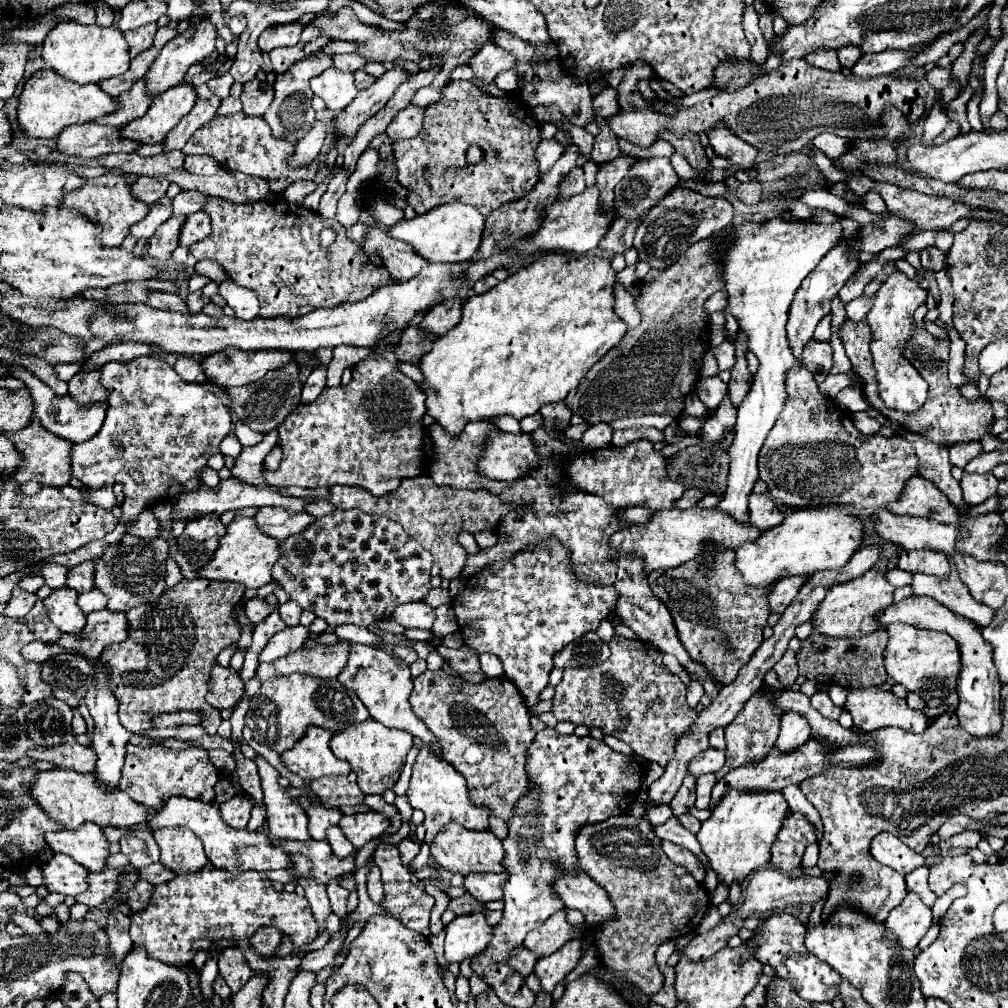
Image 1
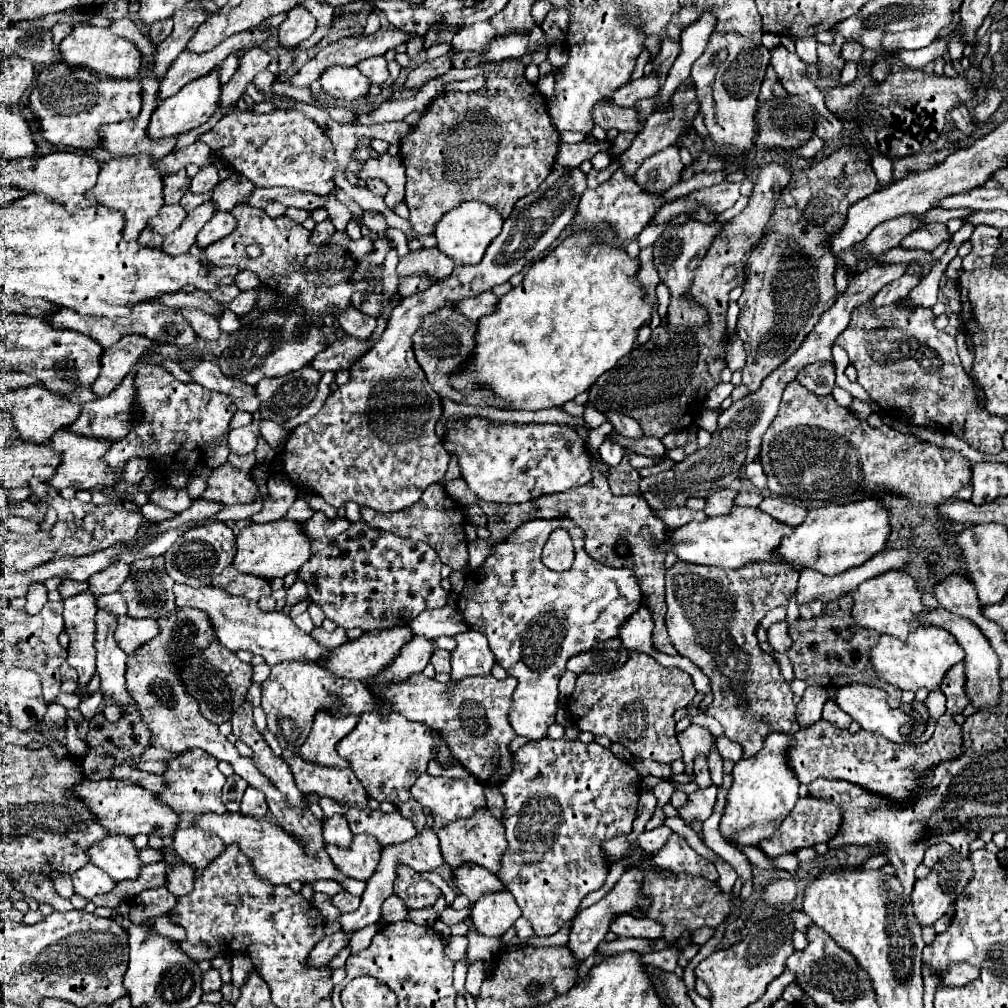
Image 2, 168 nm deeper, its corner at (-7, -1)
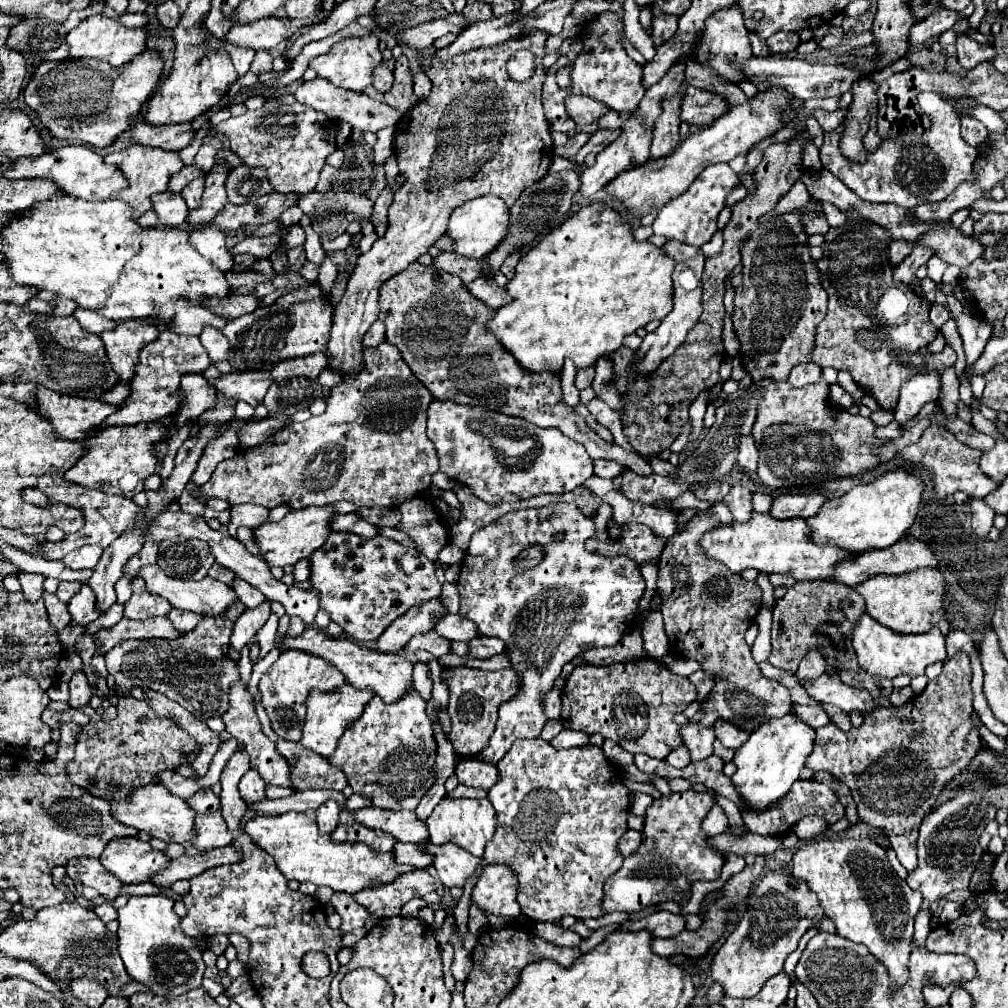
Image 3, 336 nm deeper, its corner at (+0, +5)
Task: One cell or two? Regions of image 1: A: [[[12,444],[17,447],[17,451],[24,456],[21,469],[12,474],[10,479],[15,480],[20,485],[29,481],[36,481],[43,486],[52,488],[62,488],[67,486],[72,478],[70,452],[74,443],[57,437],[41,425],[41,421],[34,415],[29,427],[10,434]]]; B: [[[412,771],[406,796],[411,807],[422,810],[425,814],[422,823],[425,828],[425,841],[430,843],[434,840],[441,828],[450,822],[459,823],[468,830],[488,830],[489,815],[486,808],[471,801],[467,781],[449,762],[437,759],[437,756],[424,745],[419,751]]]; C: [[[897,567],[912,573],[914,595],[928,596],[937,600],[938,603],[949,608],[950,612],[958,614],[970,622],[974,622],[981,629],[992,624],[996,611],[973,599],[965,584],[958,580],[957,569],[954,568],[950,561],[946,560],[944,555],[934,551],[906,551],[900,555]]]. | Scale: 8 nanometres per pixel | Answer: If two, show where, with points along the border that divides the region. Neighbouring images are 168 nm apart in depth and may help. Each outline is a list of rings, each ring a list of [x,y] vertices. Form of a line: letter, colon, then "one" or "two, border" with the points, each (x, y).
A: one
B: one
C: two, border (951, 564), (947, 579), (926, 575), (919, 571), (912, 573)

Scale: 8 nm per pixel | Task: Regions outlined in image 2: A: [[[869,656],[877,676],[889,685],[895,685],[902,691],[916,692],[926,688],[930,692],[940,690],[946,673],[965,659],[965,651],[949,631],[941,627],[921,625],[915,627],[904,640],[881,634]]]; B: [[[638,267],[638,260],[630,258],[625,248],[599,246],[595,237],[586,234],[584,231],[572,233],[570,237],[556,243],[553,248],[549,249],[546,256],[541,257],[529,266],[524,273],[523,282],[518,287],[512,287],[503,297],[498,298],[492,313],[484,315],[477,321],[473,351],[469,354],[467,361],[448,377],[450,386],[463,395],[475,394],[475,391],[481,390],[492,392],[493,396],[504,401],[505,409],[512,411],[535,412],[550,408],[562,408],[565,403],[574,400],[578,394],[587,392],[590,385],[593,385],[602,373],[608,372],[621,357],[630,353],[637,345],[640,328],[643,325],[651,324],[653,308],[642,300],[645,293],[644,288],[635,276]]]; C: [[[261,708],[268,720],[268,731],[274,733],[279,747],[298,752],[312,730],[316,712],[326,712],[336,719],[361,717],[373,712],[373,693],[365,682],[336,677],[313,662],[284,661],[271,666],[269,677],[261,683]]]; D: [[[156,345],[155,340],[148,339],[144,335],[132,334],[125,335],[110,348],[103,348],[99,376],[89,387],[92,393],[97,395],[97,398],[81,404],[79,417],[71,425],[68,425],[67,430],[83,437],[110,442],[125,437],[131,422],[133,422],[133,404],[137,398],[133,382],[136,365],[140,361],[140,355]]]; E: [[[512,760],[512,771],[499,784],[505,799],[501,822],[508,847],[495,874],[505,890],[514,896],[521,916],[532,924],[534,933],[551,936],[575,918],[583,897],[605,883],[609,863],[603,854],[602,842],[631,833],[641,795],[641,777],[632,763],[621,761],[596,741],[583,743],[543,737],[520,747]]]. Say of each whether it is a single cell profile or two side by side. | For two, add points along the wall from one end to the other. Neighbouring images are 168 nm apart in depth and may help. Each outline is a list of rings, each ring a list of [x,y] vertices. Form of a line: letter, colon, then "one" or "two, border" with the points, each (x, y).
A: one
B: one
C: one
D: two, border (135, 368), (113, 390), (104, 396), (97, 397)
E: one

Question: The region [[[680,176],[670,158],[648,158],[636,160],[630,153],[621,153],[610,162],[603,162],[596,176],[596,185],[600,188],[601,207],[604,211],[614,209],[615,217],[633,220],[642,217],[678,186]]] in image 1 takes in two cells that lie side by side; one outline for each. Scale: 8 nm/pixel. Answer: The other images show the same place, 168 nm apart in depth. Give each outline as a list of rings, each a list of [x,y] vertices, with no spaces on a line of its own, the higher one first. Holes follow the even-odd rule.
[[[621,153],[610,162],[603,162],[596,176],[596,185],[600,188],[601,207],[608,211],[614,207],[614,189],[620,180],[624,179],[629,169],[636,164],[636,159],[630,153]]]
[[[648,158],[636,160],[636,164],[629,169],[624,179],[617,183],[614,189],[614,211],[615,217],[633,220],[642,217],[652,206],[655,206],[669,193],[678,186],[680,176],[675,173],[675,169],[670,158]]]

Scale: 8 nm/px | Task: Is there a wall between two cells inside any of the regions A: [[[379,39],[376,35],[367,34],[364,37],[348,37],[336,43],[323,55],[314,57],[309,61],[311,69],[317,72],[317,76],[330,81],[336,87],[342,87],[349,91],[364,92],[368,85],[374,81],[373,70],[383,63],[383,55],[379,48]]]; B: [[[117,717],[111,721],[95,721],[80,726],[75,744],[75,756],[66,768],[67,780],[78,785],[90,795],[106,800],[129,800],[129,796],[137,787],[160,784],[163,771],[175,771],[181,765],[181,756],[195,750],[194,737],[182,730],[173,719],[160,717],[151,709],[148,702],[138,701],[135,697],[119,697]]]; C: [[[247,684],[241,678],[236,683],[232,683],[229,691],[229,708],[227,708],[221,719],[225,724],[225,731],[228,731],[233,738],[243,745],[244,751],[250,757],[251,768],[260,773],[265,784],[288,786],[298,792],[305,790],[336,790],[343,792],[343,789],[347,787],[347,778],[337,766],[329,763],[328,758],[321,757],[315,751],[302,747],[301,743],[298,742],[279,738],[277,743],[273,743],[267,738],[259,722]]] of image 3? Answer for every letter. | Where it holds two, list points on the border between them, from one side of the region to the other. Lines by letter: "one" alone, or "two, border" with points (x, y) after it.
A: one
B: one
C: two, border (276, 743), (276, 750), (288, 764), (291, 786)

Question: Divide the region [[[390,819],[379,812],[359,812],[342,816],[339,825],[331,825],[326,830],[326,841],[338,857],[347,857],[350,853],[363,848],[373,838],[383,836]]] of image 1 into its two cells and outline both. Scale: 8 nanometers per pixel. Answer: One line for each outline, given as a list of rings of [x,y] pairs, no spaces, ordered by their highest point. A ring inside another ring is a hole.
[[[370,811],[343,815],[338,826],[347,840],[353,844],[353,847],[359,850],[373,838],[383,836],[390,824],[390,819],[383,814]]]
[[[331,825],[326,830],[326,841],[329,842],[333,853],[338,857],[347,857],[350,853],[356,851],[353,844],[343,835],[338,825]]]

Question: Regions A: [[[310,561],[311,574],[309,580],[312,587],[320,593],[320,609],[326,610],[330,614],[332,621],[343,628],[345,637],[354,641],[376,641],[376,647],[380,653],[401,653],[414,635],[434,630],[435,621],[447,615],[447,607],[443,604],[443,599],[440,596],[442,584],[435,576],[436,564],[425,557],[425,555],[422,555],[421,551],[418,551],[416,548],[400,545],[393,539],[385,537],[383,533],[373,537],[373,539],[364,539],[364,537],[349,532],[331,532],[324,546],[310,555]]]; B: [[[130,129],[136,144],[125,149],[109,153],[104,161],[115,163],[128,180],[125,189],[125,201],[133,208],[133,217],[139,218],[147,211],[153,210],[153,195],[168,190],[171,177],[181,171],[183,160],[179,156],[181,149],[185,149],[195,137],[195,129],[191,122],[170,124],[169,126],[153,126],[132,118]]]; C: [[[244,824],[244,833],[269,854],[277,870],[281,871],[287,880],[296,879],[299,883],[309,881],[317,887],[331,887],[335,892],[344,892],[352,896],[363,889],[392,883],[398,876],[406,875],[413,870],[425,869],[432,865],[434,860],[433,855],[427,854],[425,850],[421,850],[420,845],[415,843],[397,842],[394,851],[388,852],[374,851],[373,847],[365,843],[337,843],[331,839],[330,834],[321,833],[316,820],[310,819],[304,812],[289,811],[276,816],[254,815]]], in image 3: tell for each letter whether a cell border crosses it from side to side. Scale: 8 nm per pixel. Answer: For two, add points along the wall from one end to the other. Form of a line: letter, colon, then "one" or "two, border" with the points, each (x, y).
A: two, border (439, 596), (408, 608), (376, 640)
B: two, border (136, 143), (158, 146), (164, 150), (178, 152)
C: two, border (394, 851), (395, 859), (398, 862), (409, 863), (416, 869)

